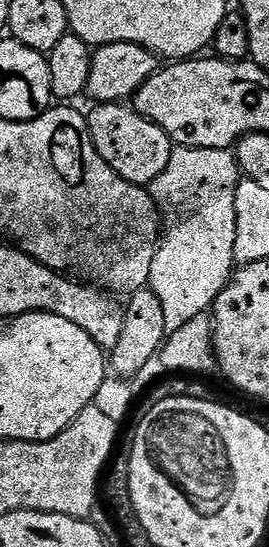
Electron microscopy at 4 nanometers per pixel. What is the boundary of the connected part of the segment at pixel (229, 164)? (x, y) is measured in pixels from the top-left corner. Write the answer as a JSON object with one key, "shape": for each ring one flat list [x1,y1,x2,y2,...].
{"shape":[[174,145,167,168,163,168,153,182,151,193,163,219,163,237,151,264,148,289,153,290,163,304,166,331,183,328,187,320,195,320,195,316,206,313,235,273,235,192,238,181,237,160,229,150]]}

